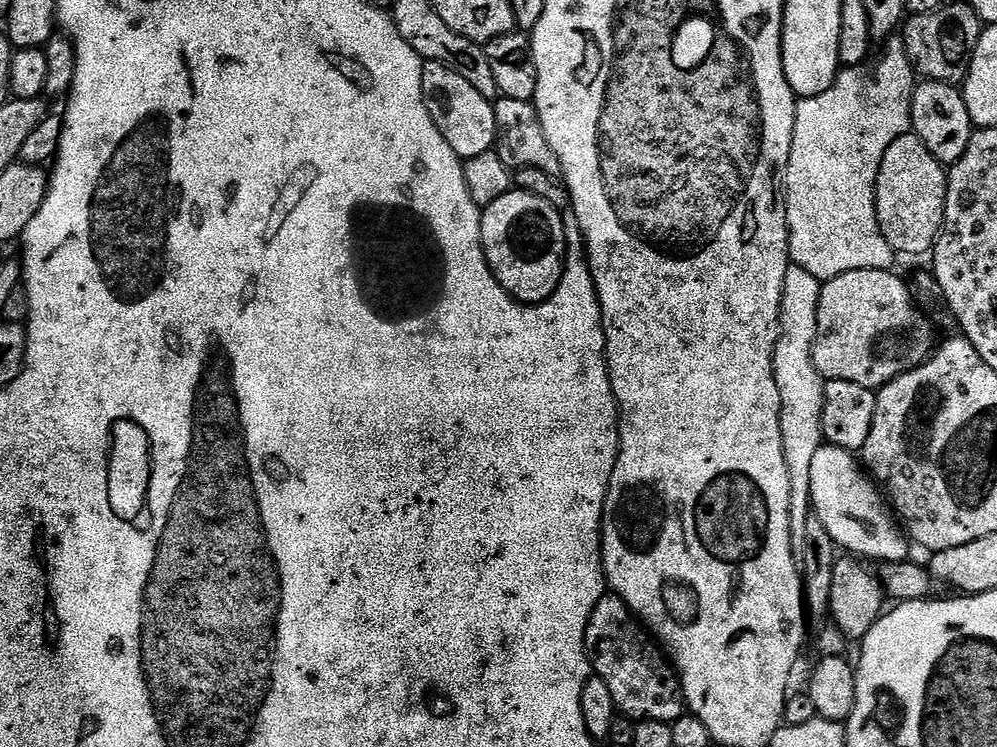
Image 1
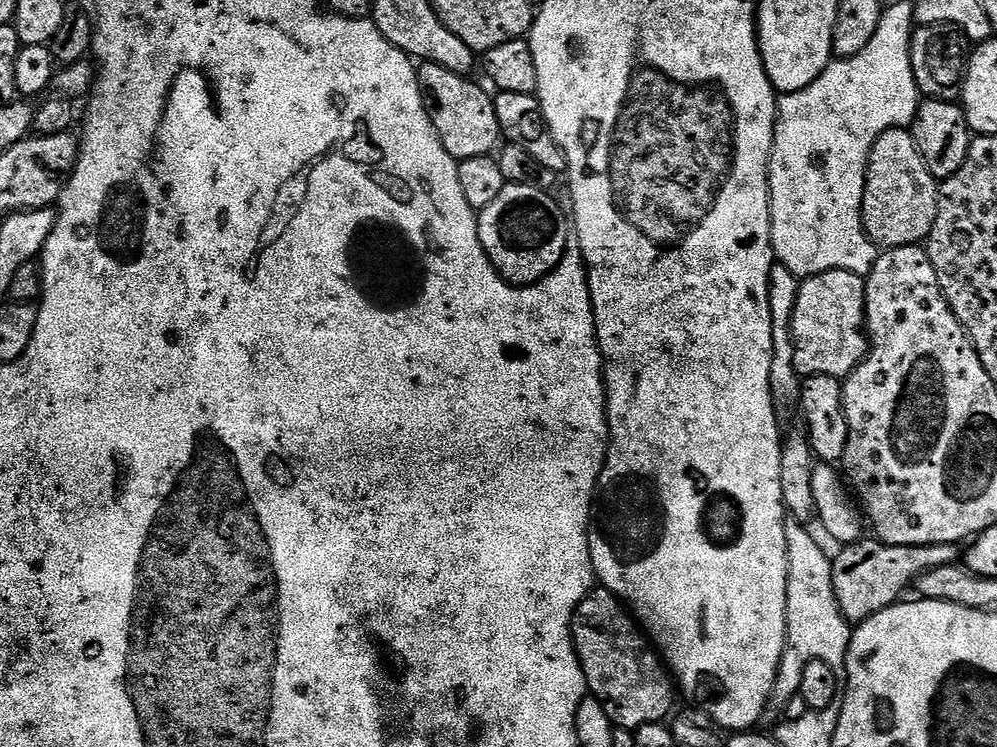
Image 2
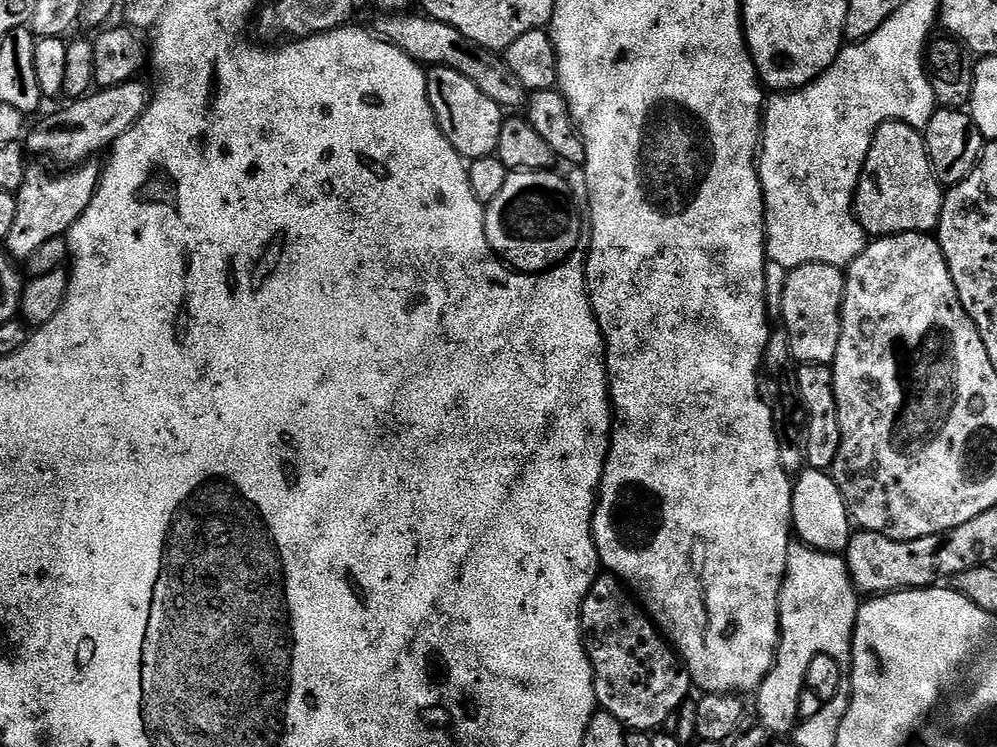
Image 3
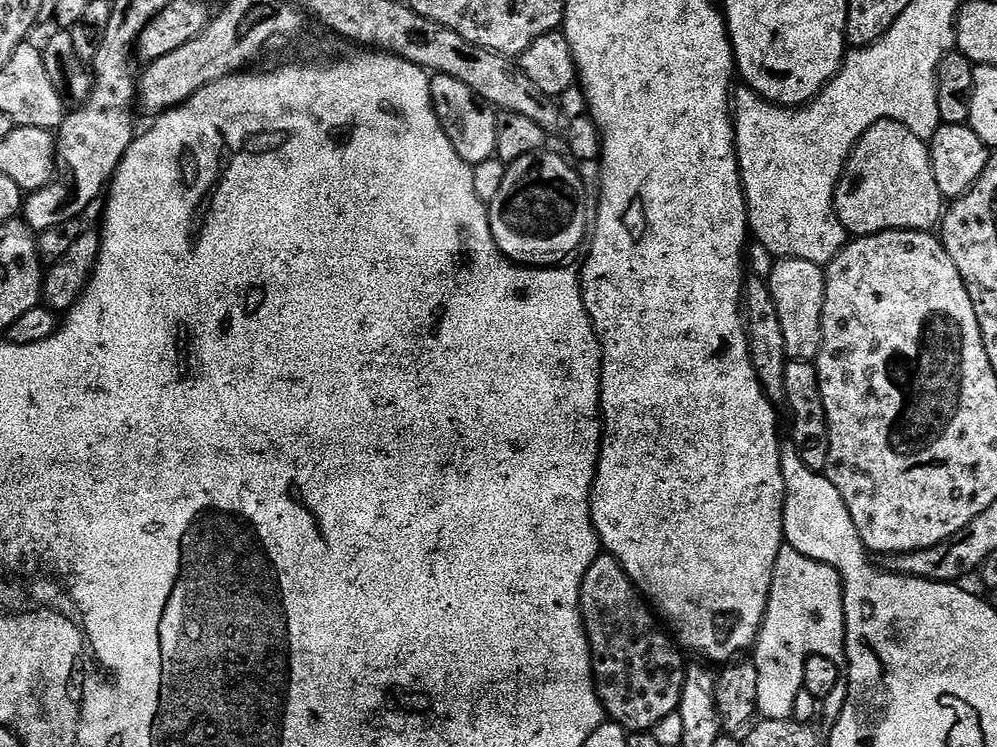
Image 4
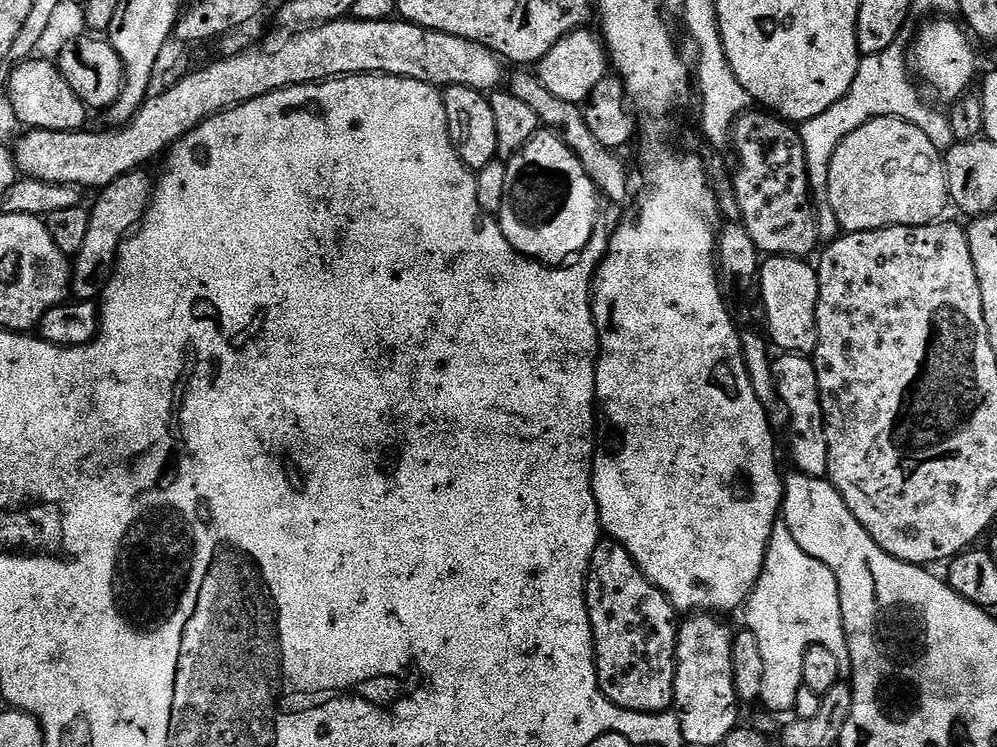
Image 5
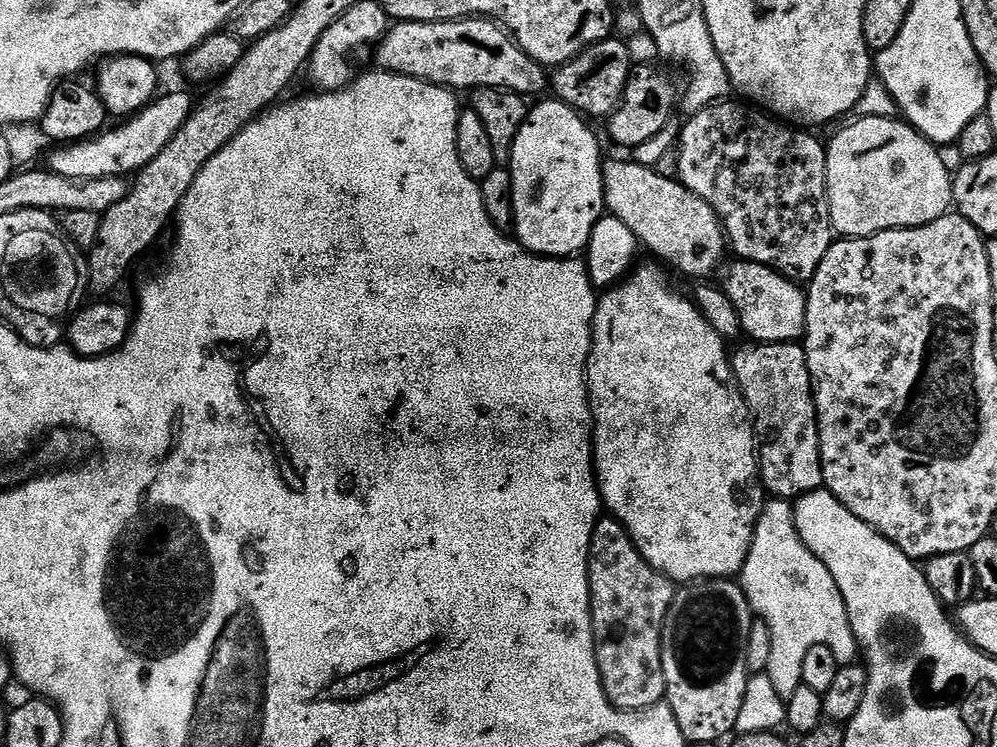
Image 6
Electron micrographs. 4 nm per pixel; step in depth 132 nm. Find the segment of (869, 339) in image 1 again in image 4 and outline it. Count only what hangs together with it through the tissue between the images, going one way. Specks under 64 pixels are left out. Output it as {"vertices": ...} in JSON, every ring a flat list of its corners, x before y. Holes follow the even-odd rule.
{"vertices":[[777,259,768,275,768,289,778,306,778,318,782,321,782,334,786,338,786,350,793,360,815,361,822,346,822,304,826,302,825,269,805,260]]}

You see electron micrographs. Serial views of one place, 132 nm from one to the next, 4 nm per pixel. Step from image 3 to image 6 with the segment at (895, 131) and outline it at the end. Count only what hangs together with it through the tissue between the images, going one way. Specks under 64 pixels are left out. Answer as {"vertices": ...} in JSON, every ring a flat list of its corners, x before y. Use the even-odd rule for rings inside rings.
{"vertices":[[860,116,826,144,828,153,828,209,832,227,841,237,872,236,891,228,921,228,953,211,953,177,945,168,937,145,911,124,891,116]]}

